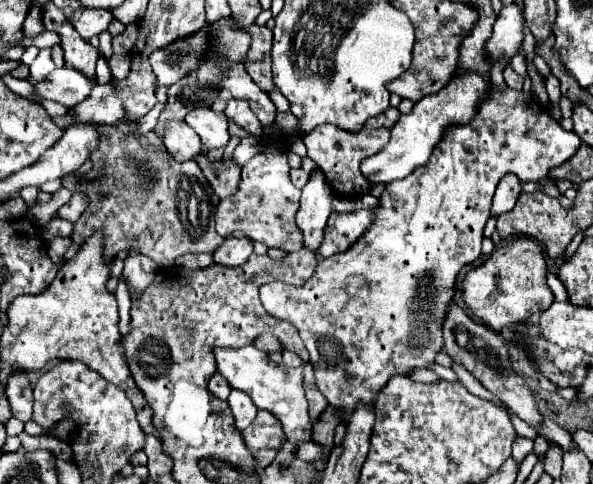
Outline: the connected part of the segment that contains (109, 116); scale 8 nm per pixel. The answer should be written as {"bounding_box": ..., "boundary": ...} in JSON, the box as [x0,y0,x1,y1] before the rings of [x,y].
{"bounding_box":[71,83,123,125],"boundary":[[[113,83],[93,87],[91,95],[79,103],[79,107],[71,109],[79,123],[99,123],[99,125],[115,125],[123,119],[123,105],[117,97],[117,87]]]}

